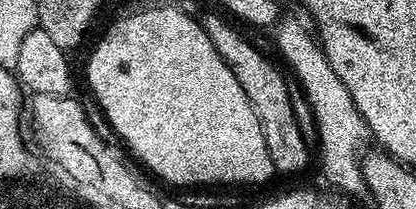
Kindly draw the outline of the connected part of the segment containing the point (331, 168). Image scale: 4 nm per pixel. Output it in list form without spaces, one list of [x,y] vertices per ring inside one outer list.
[[[281,16],[274,26],[276,49],[280,57],[292,68],[294,76],[300,80],[312,109],[316,112],[316,129],[320,132],[320,165],[324,168],[324,177],[336,189],[344,193],[361,192],[364,189],[364,176],[360,174],[364,144],[370,141],[368,125],[354,107],[350,91],[342,84],[342,79],[334,75],[334,69],[326,59],[320,42],[304,30],[304,25],[296,17]]]

